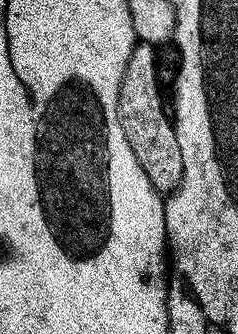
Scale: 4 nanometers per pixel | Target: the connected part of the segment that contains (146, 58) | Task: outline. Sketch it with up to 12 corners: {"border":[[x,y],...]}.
{"border":[[158,49],[131,50],[117,119],[158,192],[181,183]]}

